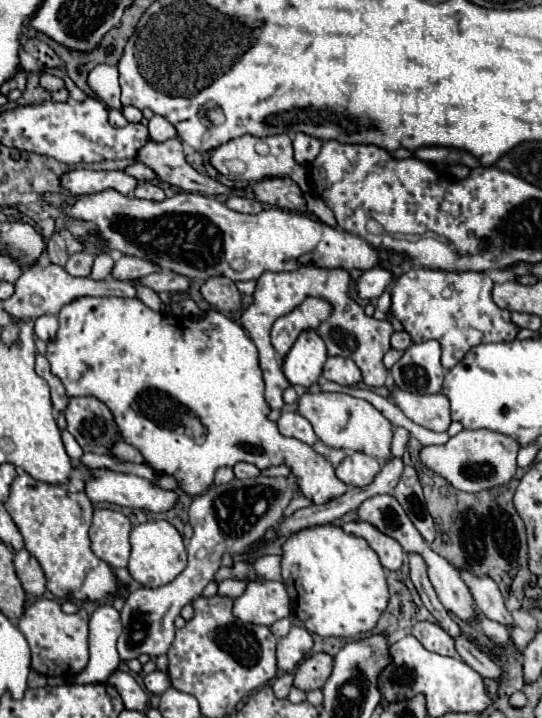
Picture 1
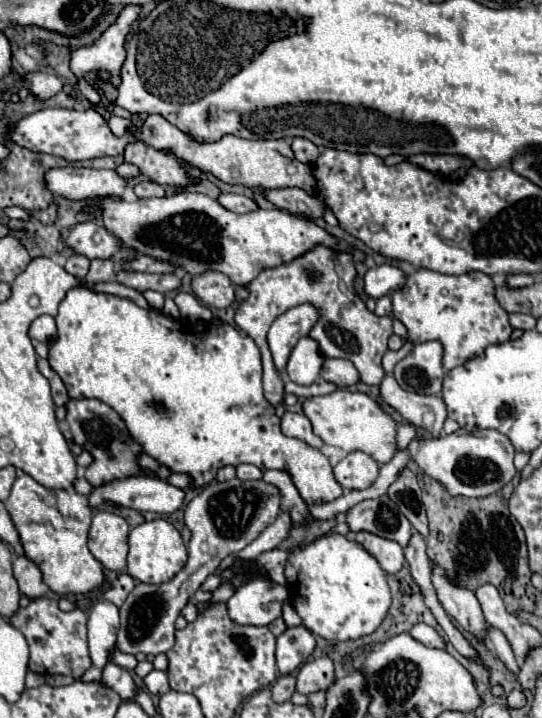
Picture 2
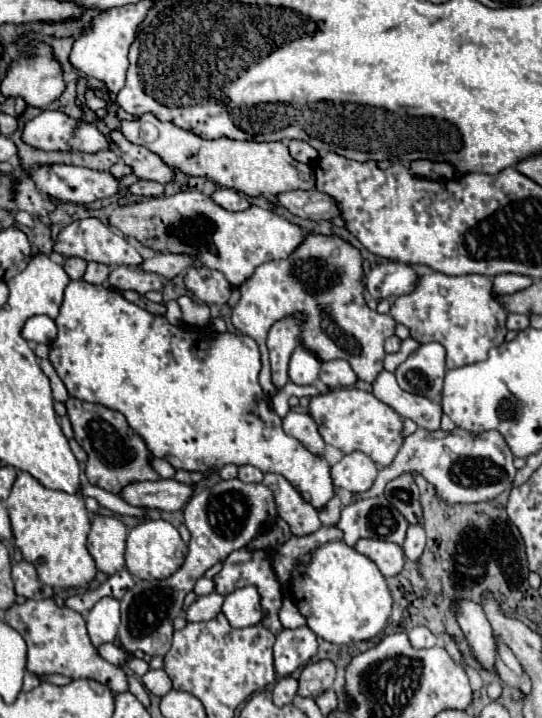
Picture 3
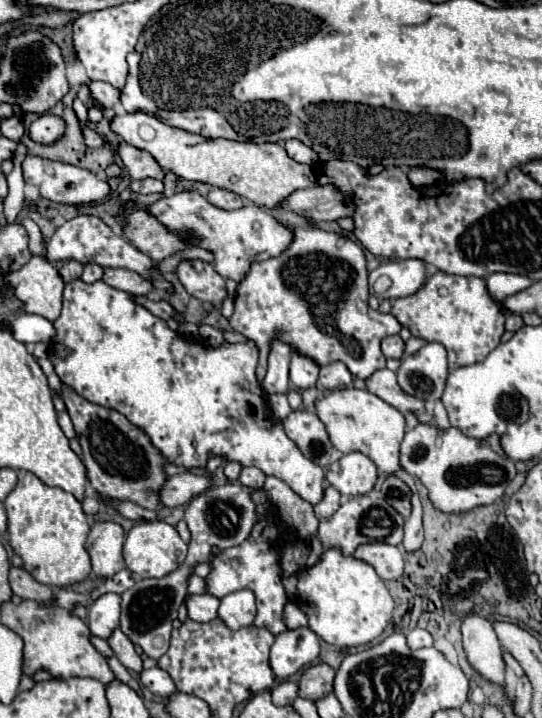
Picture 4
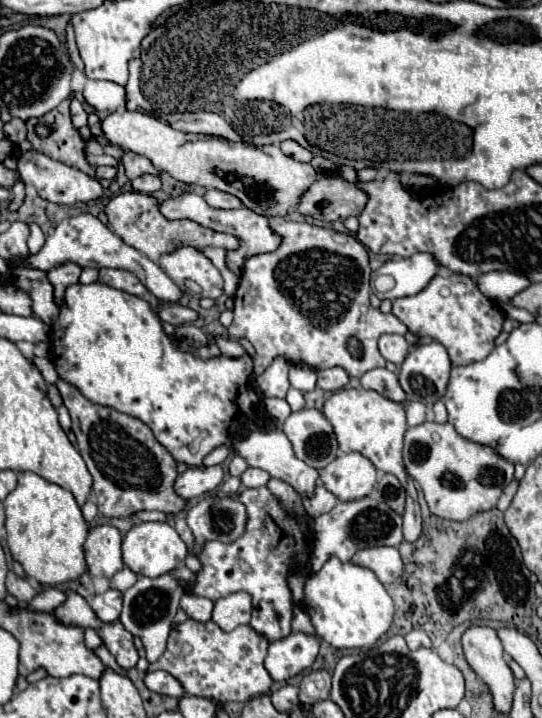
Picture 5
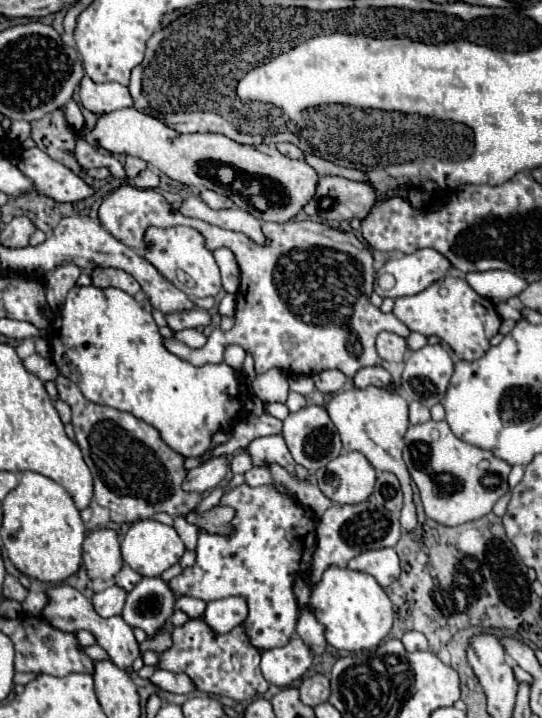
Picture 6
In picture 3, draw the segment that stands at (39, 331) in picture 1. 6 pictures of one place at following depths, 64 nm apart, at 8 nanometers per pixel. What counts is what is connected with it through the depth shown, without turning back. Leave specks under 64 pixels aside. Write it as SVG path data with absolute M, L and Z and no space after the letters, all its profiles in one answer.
M30 316L26 320L26 324L22 326L20 334L28 342L34 340L34 342L42 342L42 344L52 344L54 336L56 336L56 324L48 316Z

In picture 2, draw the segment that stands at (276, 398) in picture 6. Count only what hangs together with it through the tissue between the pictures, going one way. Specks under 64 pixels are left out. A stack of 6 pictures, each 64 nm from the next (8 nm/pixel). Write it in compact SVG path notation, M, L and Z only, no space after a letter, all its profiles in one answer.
M310 304L290 308L288 312L284 312L274 320L274 324L268 330L268 346L278 372L286 370L286 362L292 348L300 338L304 338L310 332L316 320L318 320L318 310Z

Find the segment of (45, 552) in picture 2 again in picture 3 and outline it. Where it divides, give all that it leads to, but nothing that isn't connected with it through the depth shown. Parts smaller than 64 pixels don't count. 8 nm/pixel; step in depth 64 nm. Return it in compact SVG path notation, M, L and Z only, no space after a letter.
M18 472L18 478L16 478L16 482L12 486L12 492L10 492L8 500L4 502L4 506L8 508L8 514L10 514L14 544L20 548L24 560L30 562L36 568L38 580L42 584L66 590L66 588L84 588L94 580L98 570L94 566L94 560L92 560L90 552L86 550L86 536L88 536L88 530L90 530L90 516L86 512L82 494L66 494L62 490L44 488L38 480L34 480L32 474Z

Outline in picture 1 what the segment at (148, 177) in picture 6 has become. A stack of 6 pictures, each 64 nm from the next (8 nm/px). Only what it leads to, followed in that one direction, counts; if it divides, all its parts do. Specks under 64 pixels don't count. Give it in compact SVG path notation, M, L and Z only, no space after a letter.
M140 182L136 186L134 194L136 194L136 198L146 198L146 200L164 200L166 198L164 190L154 182Z

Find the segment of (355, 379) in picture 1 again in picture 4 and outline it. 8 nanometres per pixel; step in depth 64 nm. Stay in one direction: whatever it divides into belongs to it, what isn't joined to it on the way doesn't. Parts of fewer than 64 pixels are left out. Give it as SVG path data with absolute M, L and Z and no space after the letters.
M334 362L334 364L328 364L328 366L320 368L318 382L322 384L324 390L348 388L348 386L352 386L352 374L342 362Z

